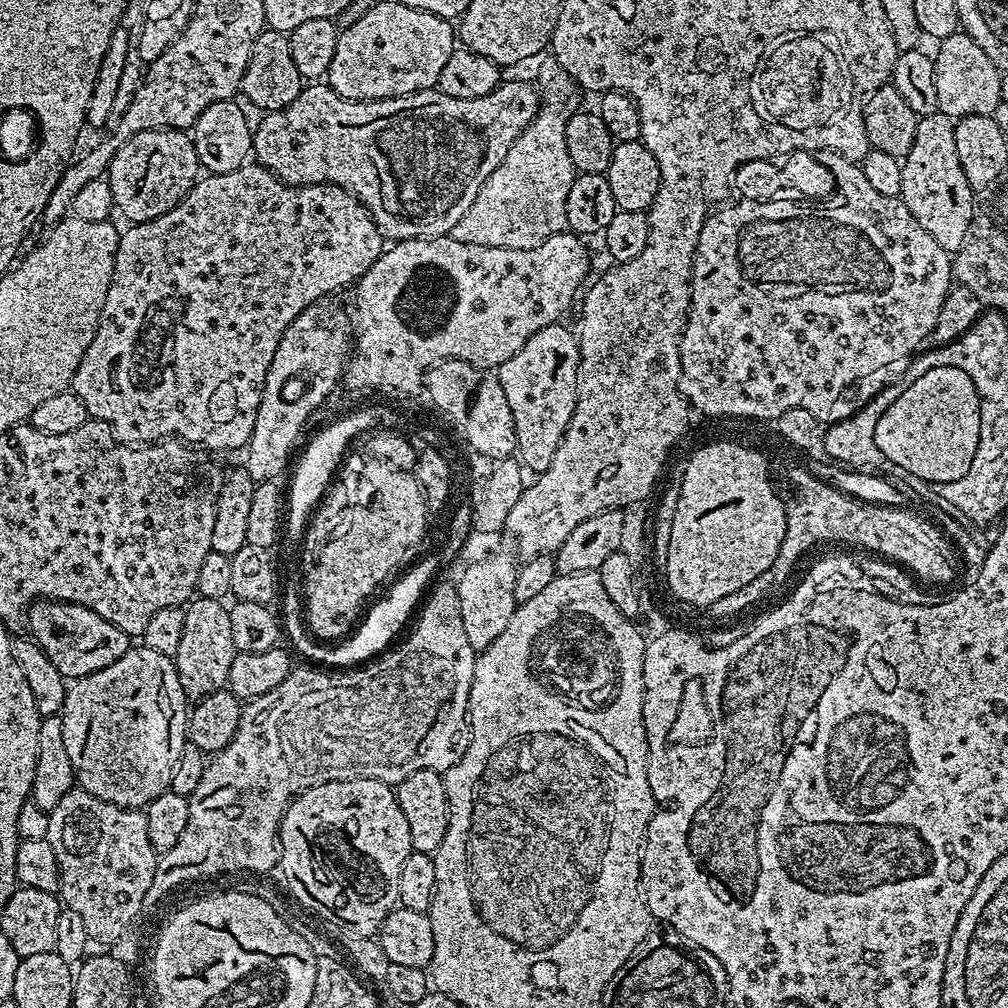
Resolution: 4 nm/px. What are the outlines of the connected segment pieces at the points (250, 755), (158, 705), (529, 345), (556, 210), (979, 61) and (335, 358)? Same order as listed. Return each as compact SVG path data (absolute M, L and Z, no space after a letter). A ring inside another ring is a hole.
M434 588L427 593L426 599L415 617L415 620L417 619L416 625L414 625L415 620L411 625L411 628L413 627L412 633L408 637L405 635L399 641L399 644L401 643L400 648L396 648L397 646L389 647L379 656L359 666L349 667L347 670L328 671L320 666L293 667L287 678L278 686L274 686L274 690L256 696L241 707L238 730L234 734L234 738L223 750L211 757L210 763L205 767L202 774L202 782L198 782L198 786L188 797L186 830L182 830L179 841L173 848L176 855L178 854L179 862L183 864L183 869L199 868L207 871L210 878L216 878L219 872L268 872L271 868L275 869L279 865L280 820L283 818L284 809L288 807L294 794L303 792L305 788L313 788L316 784L325 783L329 778L336 778L341 774L348 778L381 780L383 784L395 786L401 784L410 774L428 768L431 764L445 764L449 769L464 757L470 739L468 699L470 698L470 686L474 678L474 666L478 652L470 646L466 634L458 630L457 601L452 598L444 600L443 590Z
M143 646L129 647L122 658L118 658L110 666L98 670L89 676L81 676L75 681L76 684L67 689L64 694L64 707L60 709L58 715L62 722L62 742L66 742L66 754L70 758L70 766L75 783L84 788L90 794L102 798L106 802L118 805L119 808L143 809L154 798L158 798L162 793L169 791L174 766L182 754L186 743L186 729L188 727L188 713L190 711L189 697L185 696L182 690L182 682L176 673L176 666L173 657L166 654L158 654L158 650L150 650Z
M557 322L538 330L498 369L499 389L506 407L513 414L516 452L529 473L545 472L554 458L554 450L570 426L580 385L580 341L577 333Z
M536 116L536 119L522 130L522 134L510 146L506 158L486 178L482 190L478 190L478 198L466 210L466 214L454 229L458 242L481 244L482 246L498 246L499 248L532 248L539 241L550 238L556 232L568 228L566 218L566 194L570 194L574 169L570 162L570 154L566 150L566 130L548 130L548 116Z
M958 30L945 40L939 41L940 49L934 52L934 86L938 86L938 109L953 118L992 116L995 108L1001 107L1001 69L996 69L995 62L988 57L987 50L979 43L983 44L975 35Z
M317 302L302 310L302 314L298 314L298 318L294 318L294 322L290 322L282 334L278 350L274 350L272 365L266 374L262 398L254 418L254 430L246 445L248 457L242 460L243 467L247 468L250 478L257 484L283 477L288 459L292 460L297 451L296 443L300 440L304 423L311 418L312 411L331 394L332 387L341 383L354 351L349 313L347 316L328 303ZM291 380L296 384L304 383L304 389L297 400L284 397L284 387Z

